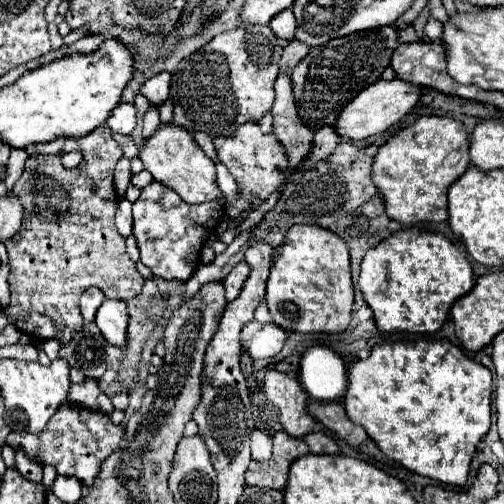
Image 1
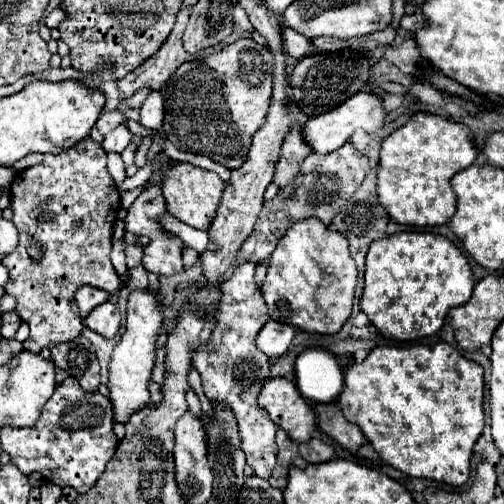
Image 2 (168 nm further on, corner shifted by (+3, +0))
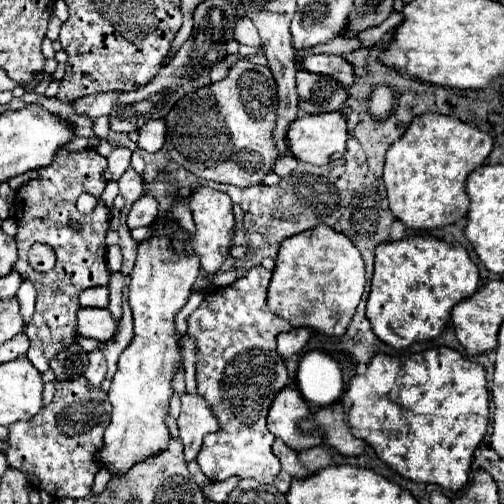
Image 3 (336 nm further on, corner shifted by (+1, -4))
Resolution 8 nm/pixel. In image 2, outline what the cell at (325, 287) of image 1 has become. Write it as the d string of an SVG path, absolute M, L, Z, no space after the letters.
M318 218L296 222L280 240L268 262L268 274L262 284L262 294L268 314L276 322L290 324L304 332L336 334L350 318L356 264L348 250L348 240L334 230L328 230Z

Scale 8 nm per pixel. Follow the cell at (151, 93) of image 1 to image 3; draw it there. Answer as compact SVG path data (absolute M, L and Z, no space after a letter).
M150 120L138 130L138 134L140 134L138 148L146 150L146 152L158 152L164 146L166 124L164 124L164 120Z

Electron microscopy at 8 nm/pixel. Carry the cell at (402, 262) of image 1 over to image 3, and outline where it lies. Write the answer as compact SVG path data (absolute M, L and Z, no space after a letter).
M408 236L398 242L384 242L376 248L376 268L370 298L366 304L366 316L372 324L374 334L382 342L402 350L412 346L414 342L438 338L450 320L454 304L472 296L478 290L478 284L480 284L478 266L470 260L468 250L458 240L444 242L434 236Z

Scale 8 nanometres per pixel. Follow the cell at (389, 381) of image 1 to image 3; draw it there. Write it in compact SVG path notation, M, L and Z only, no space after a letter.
M438 346L422 354L376 354L368 364L366 374L352 378L340 404L344 406L346 420L350 416L348 426L352 434L366 440L378 458L400 476L458 492L468 482L474 450L482 442L488 428L490 394L486 388L486 370L478 362L464 358L458 350Z

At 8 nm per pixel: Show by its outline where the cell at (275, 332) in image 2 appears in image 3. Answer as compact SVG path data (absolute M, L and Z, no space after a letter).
M292 328L290 332L284 332L276 338L278 342L278 352L284 358L290 358L292 354L300 352L304 348L304 344L310 340L312 330L310 328Z

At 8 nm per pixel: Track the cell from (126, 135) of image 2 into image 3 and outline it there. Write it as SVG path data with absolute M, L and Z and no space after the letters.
M114 148L112 154L108 156L108 168L102 174L102 178L106 182L118 182L122 178L122 174L128 170L130 166L130 150L126 148Z

